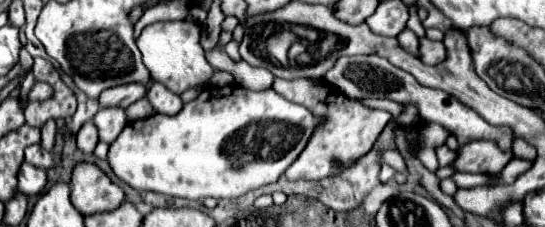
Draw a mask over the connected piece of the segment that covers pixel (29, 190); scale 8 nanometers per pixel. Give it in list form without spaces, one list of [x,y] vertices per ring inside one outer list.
[[[22,164],[18,172],[18,190],[26,196],[38,196],[48,184],[48,174],[42,168],[34,168],[30,164]]]

